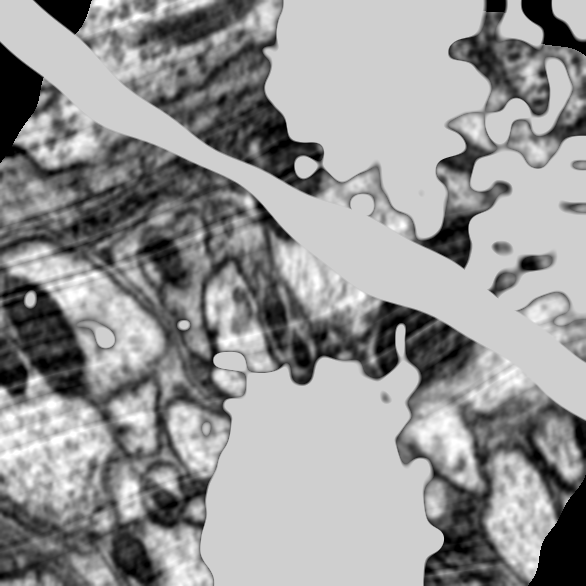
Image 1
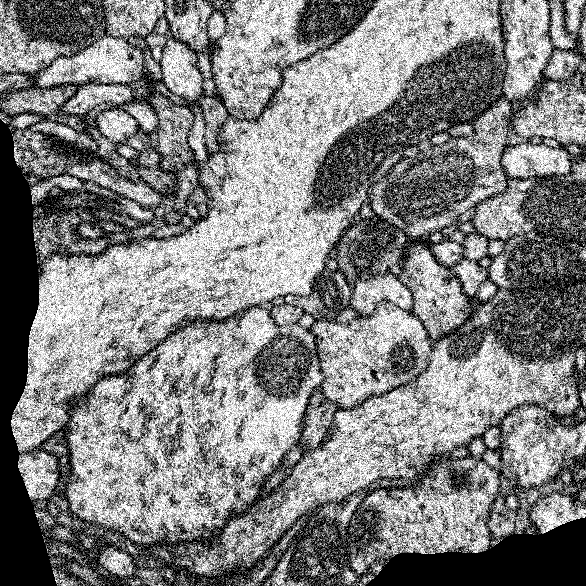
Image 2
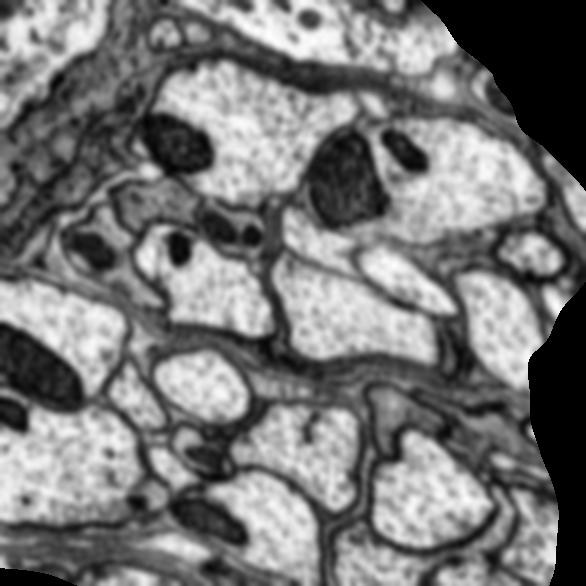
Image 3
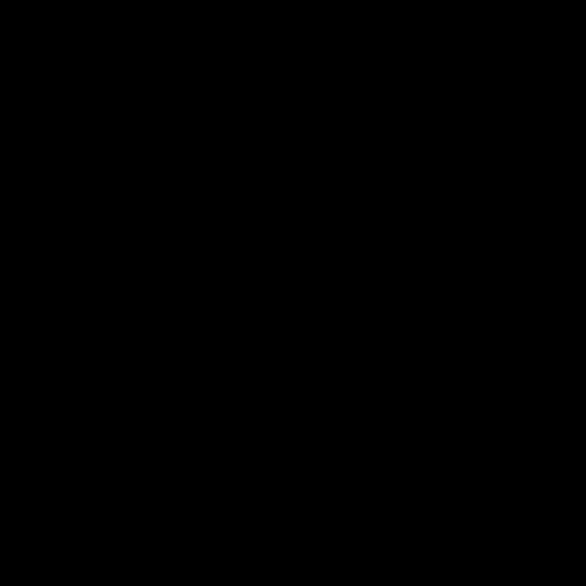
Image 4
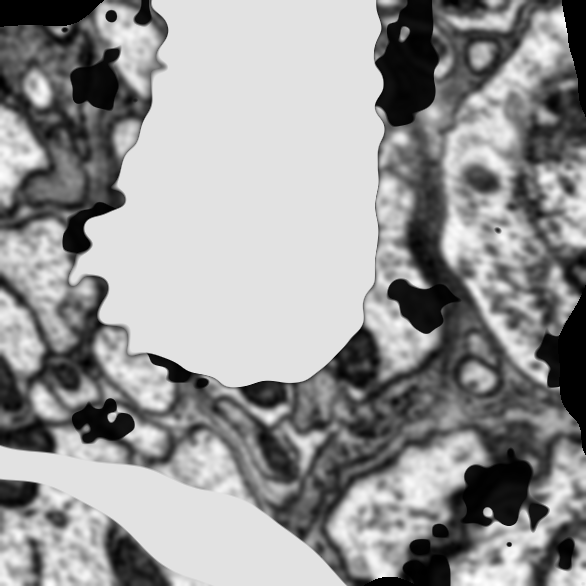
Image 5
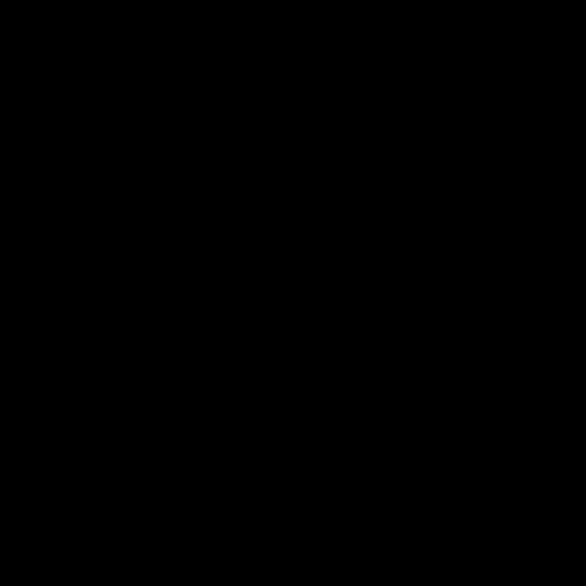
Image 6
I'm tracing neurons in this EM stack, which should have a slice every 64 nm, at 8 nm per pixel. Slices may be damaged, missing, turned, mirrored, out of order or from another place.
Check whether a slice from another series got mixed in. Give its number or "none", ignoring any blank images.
2

